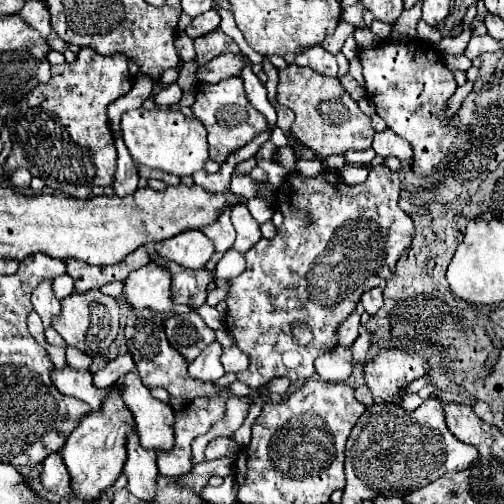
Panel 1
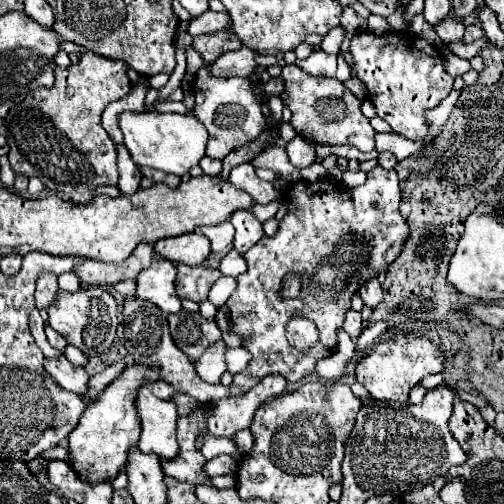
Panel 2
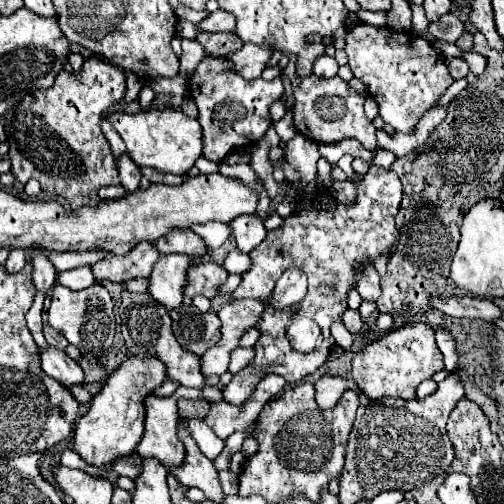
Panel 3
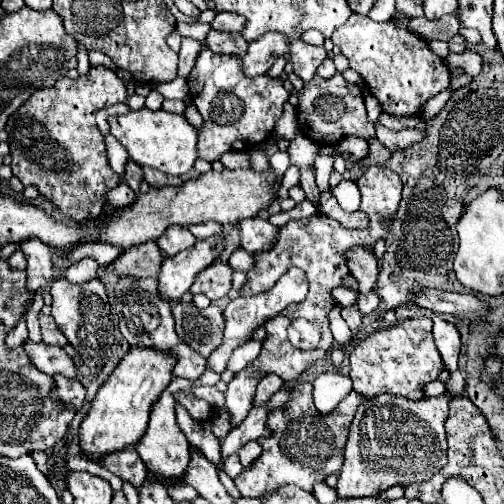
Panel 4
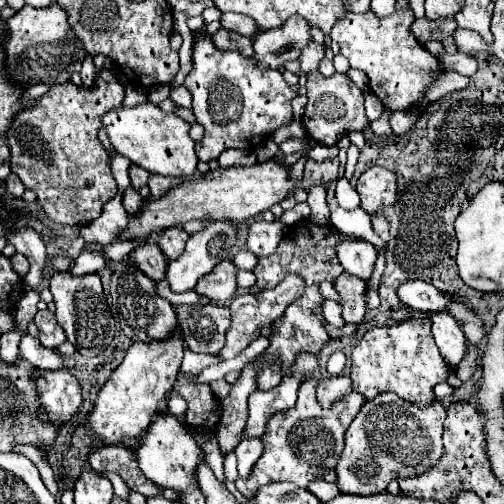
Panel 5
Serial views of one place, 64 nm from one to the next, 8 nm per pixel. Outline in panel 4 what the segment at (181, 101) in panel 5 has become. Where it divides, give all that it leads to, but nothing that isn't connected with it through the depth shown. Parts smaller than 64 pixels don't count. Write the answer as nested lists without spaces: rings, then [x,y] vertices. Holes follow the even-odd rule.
[[[174,78],[170,82],[158,82],[152,88],[158,90],[164,98],[178,98],[178,100],[188,100],[190,98],[188,84],[184,78]]]

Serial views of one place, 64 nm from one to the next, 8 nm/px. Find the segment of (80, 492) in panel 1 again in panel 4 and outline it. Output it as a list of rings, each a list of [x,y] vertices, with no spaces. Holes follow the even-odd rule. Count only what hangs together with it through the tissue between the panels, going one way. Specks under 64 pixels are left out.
[[[130,348],[130,352],[120,360],[110,378],[96,392],[90,410],[80,424],[82,452],[90,460],[98,462],[112,452],[134,446],[146,432],[152,402],[158,400],[170,380],[172,356],[160,356],[160,352],[152,352],[148,348]]]

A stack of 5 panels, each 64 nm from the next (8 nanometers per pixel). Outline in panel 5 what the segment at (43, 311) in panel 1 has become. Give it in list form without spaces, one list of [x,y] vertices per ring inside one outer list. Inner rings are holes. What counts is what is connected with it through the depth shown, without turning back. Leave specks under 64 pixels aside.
[[[32,228],[8,230],[8,240],[16,246],[16,252],[20,252],[28,258],[30,270],[22,280],[26,282],[28,288],[36,290],[42,284],[44,272],[46,272],[46,266],[48,266],[48,254],[46,254],[44,240]]]

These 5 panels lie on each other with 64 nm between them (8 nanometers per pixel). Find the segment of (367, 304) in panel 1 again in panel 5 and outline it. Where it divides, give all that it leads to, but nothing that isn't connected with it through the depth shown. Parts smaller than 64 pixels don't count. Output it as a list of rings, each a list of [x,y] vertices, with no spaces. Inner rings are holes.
[[[348,240],[336,246],[336,254],[344,270],[352,276],[370,280],[376,264],[376,250],[370,242],[364,240]]]

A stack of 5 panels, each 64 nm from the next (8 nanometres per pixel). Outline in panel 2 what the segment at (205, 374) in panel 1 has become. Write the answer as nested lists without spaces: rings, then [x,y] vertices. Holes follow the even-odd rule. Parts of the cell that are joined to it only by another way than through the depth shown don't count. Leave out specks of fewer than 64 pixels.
[[[214,342],[206,348],[206,352],[194,362],[196,374],[208,382],[208,384],[220,384],[220,376],[226,372],[226,362],[224,362],[224,352],[226,346],[224,342]]]

